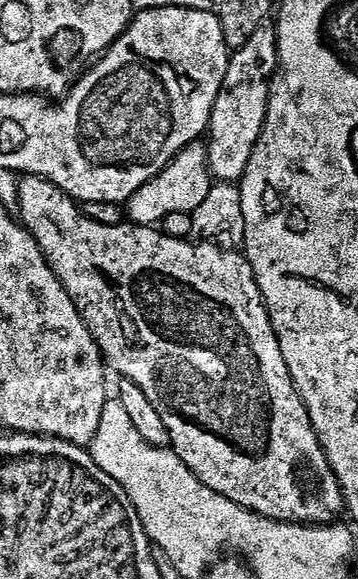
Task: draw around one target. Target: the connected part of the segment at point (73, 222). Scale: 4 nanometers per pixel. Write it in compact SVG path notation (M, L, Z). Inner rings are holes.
M35 179L30 189L21 193L20 215L21 223L27 232L34 237L42 255L50 263L58 280L66 288L66 293L74 300L78 313L86 319L94 341L104 357L105 363L111 369L119 372L119 377L131 380L144 394L148 394L148 402L156 406L156 414L160 414L164 426L168 426L170 443L176 449L179 459L194 472L196 478L205 487L210 487L217 495L247 508L248 511L269 519L291 522L305 522L307 525L325 525L335 521L339 512L322 504L319 499L320 482L308 474L310 460L316 468L329 467L328 458L324 454L322 444L314 432L308 410L296 390L290 377L288 366L284 362L284 354L280 350L278 335L270 321L270 310L262 299L262 291L258 288L258 280L249 260L241 251L225 252L214 242L194 242L189 239L178 239L163 234L157 227L119 226L117 224L101 224L90 219L85 211L76 203L73 196L62 191L61 188L50 183L49 180ZM306 450L306 456L299 458L300 453Z

